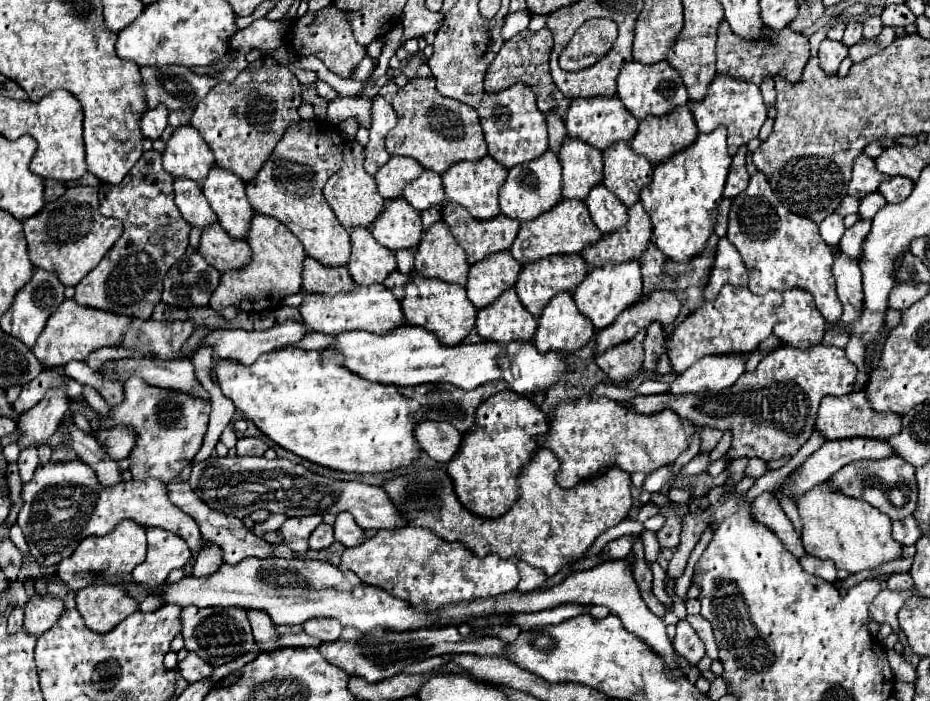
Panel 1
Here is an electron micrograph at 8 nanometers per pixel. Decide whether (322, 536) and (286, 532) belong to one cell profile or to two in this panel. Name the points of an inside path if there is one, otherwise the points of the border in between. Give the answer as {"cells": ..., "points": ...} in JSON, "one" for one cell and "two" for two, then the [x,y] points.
{"cells":"two","points":[[309,549],[310,534],[312,534],[312,532],[321,523],[323,523]]}

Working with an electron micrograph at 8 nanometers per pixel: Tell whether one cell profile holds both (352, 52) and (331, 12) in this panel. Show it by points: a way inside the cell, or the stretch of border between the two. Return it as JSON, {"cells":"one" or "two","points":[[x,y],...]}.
{"cells":"one","points":[[349,36]]}

